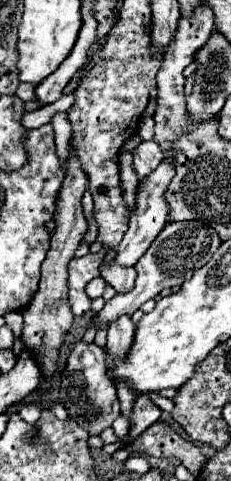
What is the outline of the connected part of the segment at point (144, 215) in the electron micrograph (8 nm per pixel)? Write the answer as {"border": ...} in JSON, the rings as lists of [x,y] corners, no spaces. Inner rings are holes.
{"border":[[[162,162],[148,178],[146,182],[140,184],[138,188],[138,196],[136,196],[136,210],[132,212],[132,218],[130,218],[130,226],[128,226],[128,232],[124,234],[120,246],[118,246],[118,252],[116,252],[116,262],[118,266],[134,266],[140,256],[148,250],[148,246],[152,244],[152,240],[158,236],[158,232],[166,226],[166,214],[168,214],[168,206],[166,206],[166,200],[164,200],[164,192],[170,184],[174,176],[174,170],[170,166],[170,162]]]}

